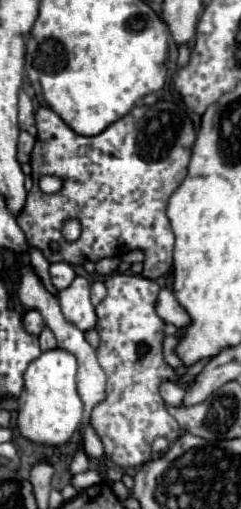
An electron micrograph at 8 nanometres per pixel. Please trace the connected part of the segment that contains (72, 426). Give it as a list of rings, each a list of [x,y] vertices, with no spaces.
[[[55,348],[51,352],[43,352],[37,360],[33,360],[25,372],[25,386],[19,396],[19,416],[17,428],[23,438],[35,444],[61,446],[69,442],[69,438],[79,430],[83,416],[83,402],[77,394],[75,386],[77,362],[69,352]]]

